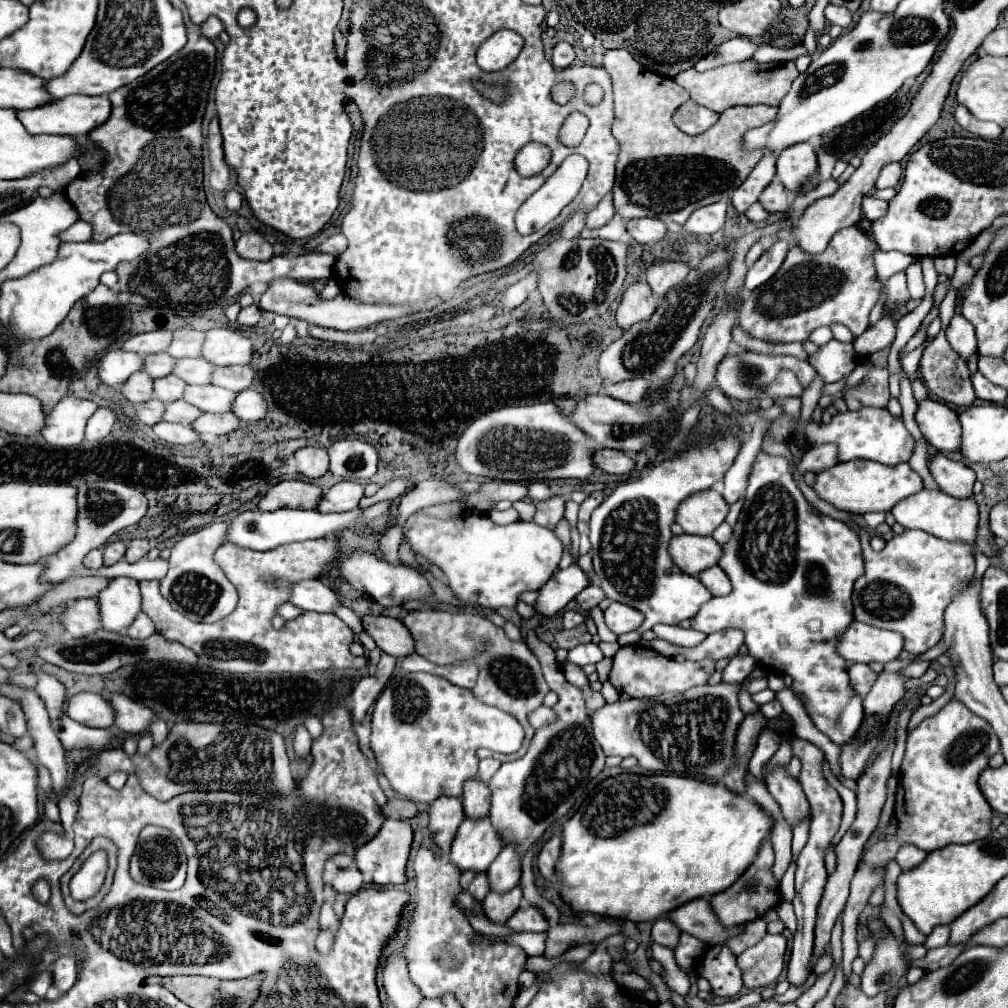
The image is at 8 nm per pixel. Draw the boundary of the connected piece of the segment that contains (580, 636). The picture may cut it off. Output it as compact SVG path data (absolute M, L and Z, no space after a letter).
M585 624L577 626L577 628L571 628L571 630L561 630L555 634L555 642L559 648L565 648L565 650L571 650L573 646L579 646L583 642L591 642L591 634L587 630Z

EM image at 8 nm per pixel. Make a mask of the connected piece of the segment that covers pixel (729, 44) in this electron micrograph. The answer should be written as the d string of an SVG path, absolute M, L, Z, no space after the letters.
M733 38L723 42L719 48L715 48L711 54L707 54L703 60L699 60L693 68L697 72L705 72L709 68L717 68L721 64L729 64L729 62L741 62L741 60L749 60L755 52L757 52L759 44L755 44L749 38Z

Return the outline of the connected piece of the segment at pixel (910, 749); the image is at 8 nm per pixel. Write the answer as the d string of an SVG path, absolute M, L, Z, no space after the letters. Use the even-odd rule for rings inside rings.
M949 700L935 716L925 718L909 736L907 750L901 764L901 780L895 804L895 818L899 822L897 834L877 842L871 846L863 864L857 868L851 880L851 896L843 910L843 974L845 984L849 984L851 962L857 958L857 918L865 908L873 888L883 878L885 870L875 870L877 866L885 866L891 858L895 858L899 846L915 844L925 852L939 850L947 844L967 844L981 838L991 836L991 818L993 810L979 790L971 790L971 784L977 784L977 776L993 754L1001 750L997 734L989 728L987 720L973 716L959 700ZM901 788L903 788L903 804L901 804Z

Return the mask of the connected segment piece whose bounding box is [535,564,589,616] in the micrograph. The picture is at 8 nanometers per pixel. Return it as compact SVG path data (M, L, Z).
M569 566L567 570L559 570L553 574L537 592L535 610L543 616L555 616L559 610L563 610L577 594L589 586L587 574L577 566Z

